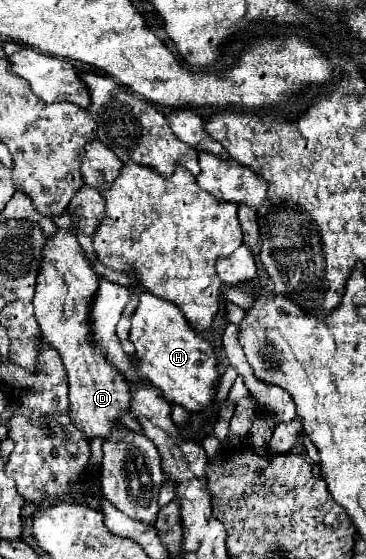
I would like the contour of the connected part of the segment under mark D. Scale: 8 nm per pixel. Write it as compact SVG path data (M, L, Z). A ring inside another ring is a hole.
M57 229L53 237L47 239L43 249L43 265L37 277L35 289L35 319L41 327L43 341L55 347L63 359L69 377L69 401L71 419L81 427L81 431L91 437L109 437L113 431L113 421L119 413L129 409L131 389L121 371L117 371L105 355L91 343L89 311L99 287L99 275L89 267L83 249L73 235L73 231Z

